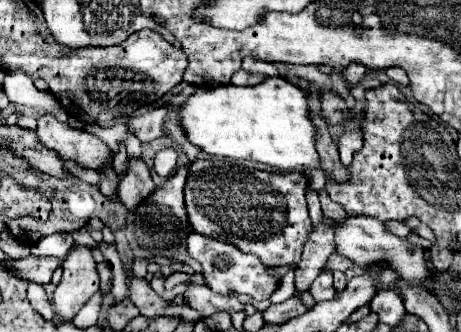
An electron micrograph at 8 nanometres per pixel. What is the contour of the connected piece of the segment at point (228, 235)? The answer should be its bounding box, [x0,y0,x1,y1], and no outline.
[184,158,312,266]

